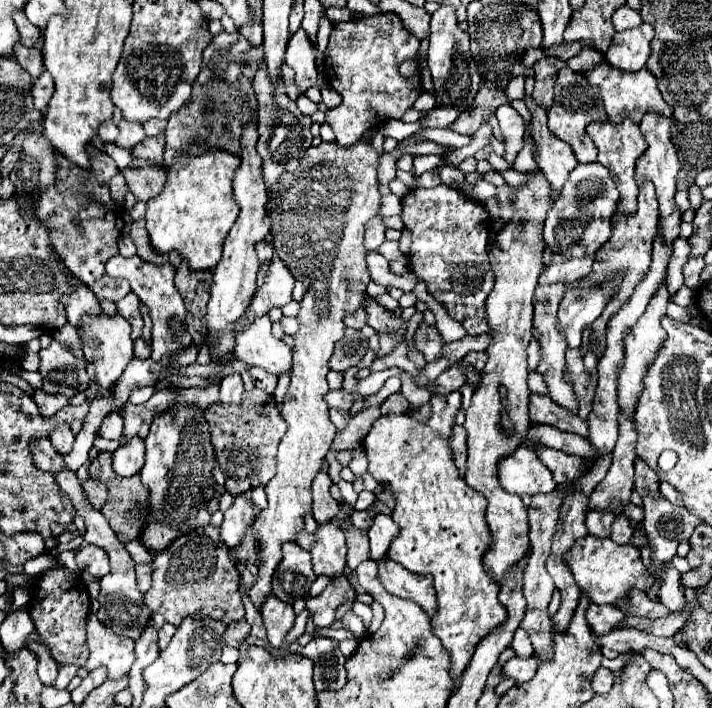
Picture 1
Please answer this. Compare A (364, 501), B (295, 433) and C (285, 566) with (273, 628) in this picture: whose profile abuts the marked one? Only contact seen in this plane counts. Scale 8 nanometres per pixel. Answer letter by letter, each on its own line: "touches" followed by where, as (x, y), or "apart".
A: apart
B: touches (265, 600)
C: touches (280, 599)

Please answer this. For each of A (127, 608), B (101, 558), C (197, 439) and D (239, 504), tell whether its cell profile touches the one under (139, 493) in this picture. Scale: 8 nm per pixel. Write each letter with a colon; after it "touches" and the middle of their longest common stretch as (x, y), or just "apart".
A: touches (111, 527)
B: apart
C: touches (146, 504)
D: apart

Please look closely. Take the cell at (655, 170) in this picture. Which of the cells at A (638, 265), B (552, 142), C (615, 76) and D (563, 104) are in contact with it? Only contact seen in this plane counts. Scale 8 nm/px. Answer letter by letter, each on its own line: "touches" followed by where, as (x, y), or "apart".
A: touches (656, 198)
B: apart
C: touches (656, 112)
D: apart

